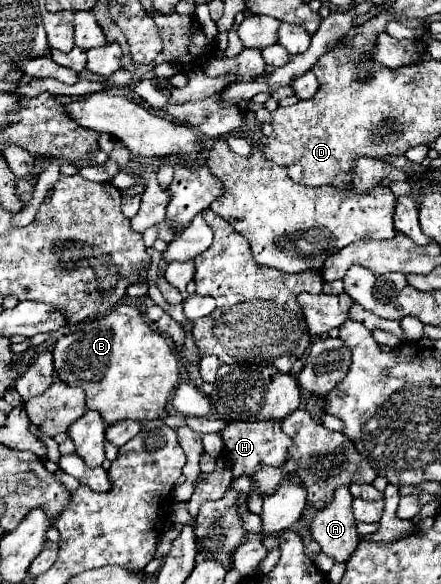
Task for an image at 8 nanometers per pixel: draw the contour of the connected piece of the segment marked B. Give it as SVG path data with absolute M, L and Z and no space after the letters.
M116 306L108 316L86 322L80 330L62 336L54 350L56 376L86 392L86 406L100 412L106 424L124 418L154 420L166 414L172 392L180 384L178 356L166 338L152 330L136 306Z

